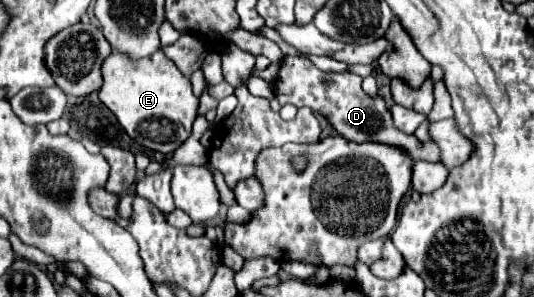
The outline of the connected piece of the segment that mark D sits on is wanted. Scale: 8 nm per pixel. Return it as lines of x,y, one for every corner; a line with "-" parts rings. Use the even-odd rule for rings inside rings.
283,57
281,59
281,69
279,75
273,83
277,101
281,105
293,103
295,107
309,107
313,113
323,115
331,127
343,135
349,141
355,143
365,143
365,141
375,141
375,143
385,143
403,149
413,161
423,159
423,161
439,161
439,149
433,145
433,141
421,143
415,135
405,135
393,125
391,111
385,105
385,99
381,95
367,95
361,89
361,77
353,73
325,73
317,69
309,59
301,57
-
323,81
331,81
331,85
325,85

